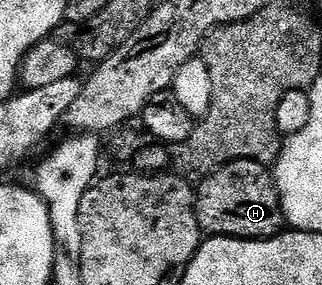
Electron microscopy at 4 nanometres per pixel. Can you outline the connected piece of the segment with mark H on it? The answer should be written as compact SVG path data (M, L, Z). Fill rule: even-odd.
M242 159L210 172L195 192L200 232L224 239L271 239L284 230L285 220L272 172L257 161Z

